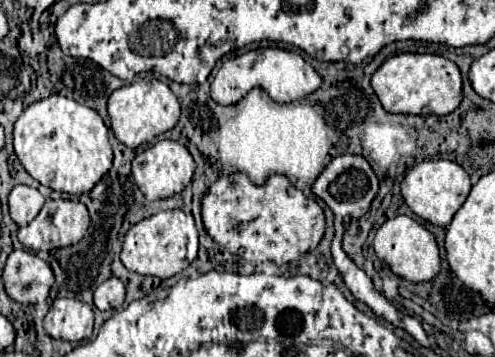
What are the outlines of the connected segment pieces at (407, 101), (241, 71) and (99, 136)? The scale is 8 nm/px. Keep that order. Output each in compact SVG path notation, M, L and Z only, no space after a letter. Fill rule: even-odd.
M398 54L388 58L372 76L372 88L386 112L446 116L462 102L462 76L458 66L434 54Z
M266 48L262 52L254 50L254 52L246 52L242 56L226 60L218 70L216 78L212 80L210 96L214 102L228 106L228 104L240 102L252 88L260 86L276 102L294 102L318 90L320 84L322 84L322 78L300 54L294 54L290 50L280 50L280 48Z
M52 94L30 104L14 124L14 152L26 172L56 192L90 192L112 166L108 128L96 110Z

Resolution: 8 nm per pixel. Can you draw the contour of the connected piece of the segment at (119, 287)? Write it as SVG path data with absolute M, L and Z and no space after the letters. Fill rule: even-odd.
M110 278L94 290L94 306L98 310L116 310L122 306L124 294L124 284L118 278Z

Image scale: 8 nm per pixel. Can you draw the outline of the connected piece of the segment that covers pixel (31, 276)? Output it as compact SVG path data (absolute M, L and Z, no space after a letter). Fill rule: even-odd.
M14 250L4 266L6 294L20 304L44 302L54 284L52 268L34 252Z

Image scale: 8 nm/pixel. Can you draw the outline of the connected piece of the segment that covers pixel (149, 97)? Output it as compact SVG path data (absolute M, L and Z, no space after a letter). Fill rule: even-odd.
M152 78L152 80L132 82L114 90L108 98L108 114L110 114L110 128L114 136L122 144L130 148L138 148L140 144L150 142L158 134L172 130L176 126L180 118L180 102L164 82Z

